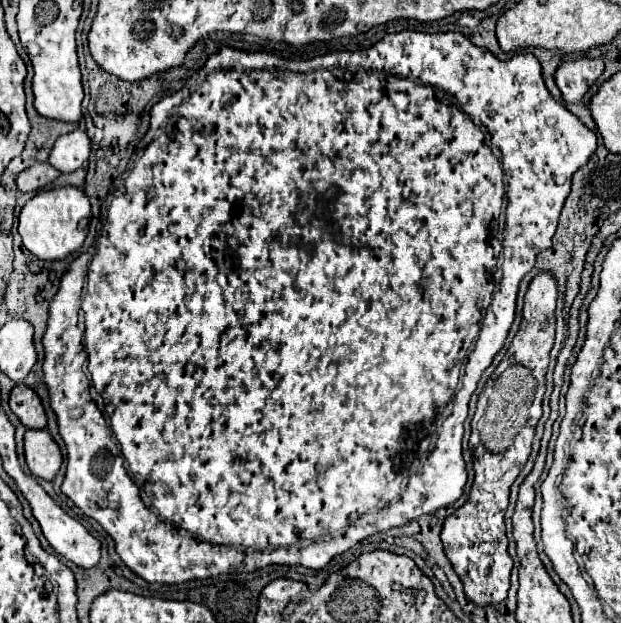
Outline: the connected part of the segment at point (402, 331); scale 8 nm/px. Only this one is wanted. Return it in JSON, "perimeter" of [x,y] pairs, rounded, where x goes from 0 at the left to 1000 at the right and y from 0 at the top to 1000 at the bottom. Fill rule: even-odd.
{"perimeter":[[[651,48],[651,51],[638,51],[638,53],[630,53],[630,55],[623,55],[623,56],[622,56],[622,58],[618,58],[618,61],[615,61],[615,63],[614,63],[614,64],[612,64],[612,66],[610,66],[610,67],[607,67],[607,69],[605,69],[605,71],[602,71],[602,72],[599,72],[599,74],[597,74],[597,75],[594,75],[594,77],[593,77],[593,79],[585,79],[585,80],[576,80],[576,82],[570,82],[570,83],[536,83],[536,85],[535,85],[535,87],[525,87],[525,88],[517,88],[517,90],[510,90],[510,91],[507,91],[507,93],[502,93],[502,95],[494,95],[494,96],[481,96],[481,98],[480,98],[480,96],[475,96],[475,95],[457,95],[457,93],[454,93],[454,91],[449,91],[449,90],[444,90],[444,88],[438,88],[438,87],[432,87],[432,85],[427,85],[427,83],[424,83],[424,82],[417,82],[417,83],[399,83],[399,82],[388,82],[388,80],[383,80],[383,79],[375,79],[375,77],[374,77],[374,75],[366,75],[366,74],[357,74],[357,75],[356,75],[356,77],[354,77],[354,79],[357,79],[357,80],[354,80],[354,83],[351,83],[351,87],[348,87],[348,90],[341,90],[341,93],[338,93],[338,96],[335,96],[335,100],[332,100],[332,103],[335,103],[335,106],[332,106],[332,109],[325,109],[325,112],[322,112],[322,119],[332,119],[332,112],[335,112],[335,119],[332,119],[332,122],[329,122],[329,128],[325,128],[325,132],[322,132],[322,135],[319,135],[319,128],[322,128],[322,119],[319,119],[319,122],[309,122],[309,125],[306,125],[306,128],[303,128],[303,135],[300,135],[300,138],[296,138],[296,144],[303,144],[303,151],[300,151],[300,157],[296,157],[296,146],[295,146],[295,143],[293,143],[293,144],[290,144],[290,146],[287,146],[287,148],[285,148],[285,149],[282,149],[282,151],[279,151],[279,152],[272,152],[272,154],[269,154],[269,156],[266,156],[266,157],[264,157],[264,159],[261,159],[261,161],[259,161],[259,162],[258,162],[258,164],[290,164],[290,170],[293,170],[293,167],[296,167],[296,177],[287,177],[287,173],[283,173],[283,177],[280,177],[280,180],[277,180],[277,189],[274,189],[274,196],[271,196],[271,202],[267,202],[267,205],[264,205],[264,212],[261,212],[261,215],[258,215],[258,218],[254,218],[254,222],[251,222],[251,225],[248,225],[248,228],[242,228],[242,231],[238,231],[238,238],[235,238],[235,244],[232,244],[232,247],[229,247],[229,254],[225,254],[225,257],[222,257],[222,260],[219,260],[219,266],[216,266],[216,273],[213,273],[213,276],[209,276],[209,283],[206,283],[206,286],[203,286],[203,289],[200,289],[200,295],[196,295],[196,302],[193,302],[193,305],[190,305],[190,308],[187,308],[187,311],[184,311],[184,318],[180,318],[180,324],[177,324],[177,334],[174,334],[174,347],[171,347],[171,356],[167,356],[167,363],[164,363],[164,366],[167,366],[167,372],[161,372],[161,382],[158,382],[158,395],[155,395],[155,408],[151,408],[151,414],[148,414],[148,421],[145,421],[145,417],[135,417],[135,414],[145,414],[145,411],[142,411],[142,408],[129,408],[129,411],[126,411],[126,417],[119,417],[119,421],[116,421],[116,427],[113,427],[113,430],[110,430],[110,437],[106,437],[106,440],[103,440],[103,443],[100,443],[100,453],[97,453],[97,462],[93,462],[93,469],[90,469],[90,475],[87,475],[87,478],[84,478],[84,485],[81,485],[81,510],[77,510],[77,526],[74,526],[74,536],[71,536],[71,543],[68,543],[68,549],[71,549],[71,565],[74,565],[74,578],[71,578],[71,613],[74,613],[74,620],[77,620],[77,626],[81,626],[81,648],[84,648],[84,658],[87,658],[87,661],[90,661],[90,668],[93,668],[93,690],[97,690],[97,700],[100,700],[100,706],[103,706],[103,713],[106,713],[106,722],[110,722],[110,745],[106,745],[106,767],[103,767],[103,777],[100,777],[100,790],[103,790],[103,793],[106,793],[106,796],[110,796],[110,799],[113,799],[113,803],[116,803],[116,806],[119,806],[119,809],[122,809],[122,812],[126,812],[126,815],[129,815],[129,819],[132,819],[132,822],[135,822],[135,825],[138,825],[138,828],[145,828],[145,831],[151,831],[151,835],[155,835],[155,838],[158,838],[158,841],[161,841],[161,844],[164,844],[164,848],[167,848],[167,851],[171,851],[171,854],[174,854],[174,857],[177,857],[177,860],[180,860],[180,867],[184,867],[184,870],[187,870],[187,886],[190,886],[190,892],[193,892],[193,896],[196,896],[196,899],[200,899],[200,905],[203,905],[203,909],[206,909],[206,912],[209,912],[209,915],[213,915],[213,918],[219,918],[219,921],[222,921],[222,925],[225,925],[225,928],[232,928],[232,931],[235,931],[235,934],[248,934],[248,937],[293,937],[293,934],[303,934],[303,931],[316,931],[316,928],[341,928],[341,925],[351,925],[351,923],[354,923],[354,921],[359,921],[359,920],[369,920],[369,918],[372,918],[372,917],[377,917],[377,915],[378,915],[378,913],[377,913],[377,912],[378,912],[378,910],[386,910],[386,912],[382,912],[382,913],[380,913],[380,915],[382,915],[382,917],[385,917],[385,918],[388,918],[388,913],[390,913],[390,912],[393,912],[393,913],[390,913],[390,915],[391,915],[391,917],[396,917],[396,918],[409,918],[409,915],[415,915],[415,912],[422,912],[422,909],[432,909],[432,905],[464,905],[464,909],[480,909],[480,905],[483,905],[483,909],[493,909],[493,912],[506,912],[506,915],[515,915],[515,912],[522,912],[522,909],[525,909],[525,905],[528,905],[528,902],[531,902],[531,899],[535,899],[535,896],[538,896],[538,892],[544,892],[544,889],[551,889],[551,886],[557,886],[557,883],[560,883],[560,880],[567,880],[567,876],[570,876],[570,873],[576,873],[576,870],[583,870],[583,867],[586,867],[586,864],[593,864],[593,860],[599,860],[599,857],[605,857],[605,854],[622,854],[622,851],[628,851],[628,848],[638,848],[638,844],[651,844],[651,841],[657,841],[657,838],[660,838],[660,835],[667,835],[667,831],[676,831],[676,828],[683,828],[683,825],[699,825],[699,822],[702,822],[702,819],[709,819],[709,815],[715,815],[715,812],[725,812],[725,809],[731,809],[731,806],[734,806],[734,803],[738,803],[738,799],[741,799],[741,796],[744,796],[744,790],[747,790],[747,780],[750,780],[750,770],[754,770],[754,764],[750,764],[750,745],[747,745],[747,735],[744,735],[744,697],[747,697],[747,674],[750,674],[750,668],[754,668],[754,645],[757,645],[757,636],[760,636],[760,629],[763,629],[763,626],[767,626],[767,616],[770,616],[770,610],[773,610],[773,604],[776,604],[776,597],[779,597],[779,594],[783,594],[783,591],[786,591],[786,587],[789,587],[789,584],[792,584],[792,578],[795,578],[795,571],[799,571],[799,568],[802,568],[802,565],[805,565],[805,562],[808,562],[808,555],[812,555],[812,549],[815,549],[815,539],[818,539],[818,533],[821,533],[821,523],[824,523],[824,517],[828,517],[828,494],[831,494],[831,472],[834,472],[834,456],[837,456],[837,449],[841,449],[841,446],[844,446],[844,443],[847,443],[847,440],[850,440],[850,437],[853,437],[853,433],[857,433],[857,427],[860,427],[860,417],[863,417],[863,411],[866,411],[866,408],[870,408],[870,404],[873,404],[873,401],[879,401],[879,398],[886,398],[886,395],[889,395],[889,379],[892,379],[892,372],[895,372],[895,360],[899,360],[899,347],[902,347],[902,340],[905,340],[905,331],[908,331],[908,321],[911,321],[911,315],[915,315],[915,311],[918,311],[918,295],[921,295],[921,283],[924,283],[924,276],[928,276],[928,273],[931,273],[931,270],[937,270],[937,266],[940,266],[940,263],[947,263],[947,257],[950,257],[950,250],[953,250],[953,247],[957,247],[957,244],[960,244],[960,231],[963,231],[963,225],[960,225],[960,215],[957,215],[957,212],[950,212],[950,209],[947,209],[947,205],[944,205],[944,202],[940,202],[940,199],[937,199],[937,196],[934,196],[934,193],[931,193],[931,189],[928,189],[928,186],[924,186],[924,183],[921,183],[921,180],[915,180],[915,177],[911,177],[911,173],[908,173],[908,170],[905,170],[905,167],[899,167],[899,164],[895,164],[895,161],[892,161],[892,157],[889,157],[889,151],[886,151],[886,148],[882,148],[882,141],[879,141],[879,135],[876,135],[876,125],[873,125],[873,112],[870,112],[870,100],[866,100],[866,96],[863,96],[863,93],[860,93],[860,90],[857,90],[857,87],[834,87],[834,90],[828,90],[828,93],[821,93],[821,96],[815,96],[815,100],[808,100],[808,96],[802,96],[802,93],[799,93],[799,90],[795,90],[795,87],[792,87],[792,83],[789,83],[789,80],[779,80],[779,77],[770,77],[770,74],[763,74],[763,71],[760,71],[760,67],[757,67],[757,64],[754,64],[754,61],[750,61],[750,58],[747,58],[747,55],[741,55],[741,51],[705,51],[705,55],[683,55],[683,51],[663,51],[663,48]],[[341,103],[348,103],[348,108],[351,108],[351,109],[348,109],[348,112],[338,112],[338,109],[341,109]],[[382,104],[390,104],[390,106],[391,106],[391,108],[393,108],[393,109],[395,109],[395,112],[396,112],[396,114],[401,114],[401,112],[403,112],[403,114],[404,114],[404,112],[419,112],[419,111],[433,111],[433,112],[464,112],[464,114],[469,114],[469,116],[467,116],[467,117],[465,117],[465,120],[464,120],[464,119],[451,119],[451,116],[393,116],[393,112],[377,112],[377,109],[370,109],[370,108],[378,108],[378,106],[382,106]],[[712,144],[715,144],[715,148],[721,148],[721,151],[725,151],[725,154],[728,154],[728,157],[731,157],[731,161],[734,161],[734,167],[738,167],[738,173],[741,173],[741,177],[738,177],[738,173],[734,173],[734,170],[731,170],[731,167],[728,167],[728,164],[725,164],[725,157],[718,157],[718,151],[712,151]],[[750,183],[754,183],[754,186],[757,186],[757,189],[763,189],[763,193],[773,193],[773,196],[776,196],[776,199],[778,199],[778,201],[779,201],[779,202],[781,202],[781,204],[783,204],[783,205],[786,205],[786,212],[789,212],[789,218],[792,218],[792,223],[791,223],[791,228],[792,228],[792,233],[794,233],[794,234],[797,234],[797,236],[799,236],[799,241],[808,241],[808,246],[807,246],[807,244],[805,244],[805,247],[807,247],[807,249],[805,249],[805,250],[804,250],[804,252],[807,252],[807,250],[808,250],[808,254],[805,254],[805,260],[807,260],[807,262],[808,262],[808,266],[805,266],[805,260],[802,260],[802,257],[799,257],[799,254],[795,254],[795,247],[792,247],[792,241],[789,241],[789,238],[786,238],[786,234],[783,234],[783,228],[779,228],[779,215],[776,215],[776,212],[773,212],[773,205],[770,205],[770,202],[767,202],[767,199],[763,199],[763,196],[760,196],[760,193],[757,193],[757,189],[750,189]],[[808,268],[810,268],[810,274],[812,274],[812,278],[813,278],[813,284],[815,284],[815,289],[818,289],[818,308],[815,308],[815,324],[818,324],[818,327],[815,327],[815,360],[812,360],[812,376],[808,376],[808,379],[812,379],[812,382],[808,382],[808,392],[802,392],[802,385],[799,385],[799,372],[802,372],[802,369],[799,369],[799,360],[802,360],[802,347],[805,347],[805,340],[808,340],[808,315],[812,315],[812,302],[808,302],[808,283],[812,283],[812,279],[808,279]],[[805,401],[808,401],[808,404],[812,404],[812,424],[808,424],[808,449],[805,449],[805,469],[802,469],[802,472],[795,472],[795,478],[792,478],[792,491],[789,491],[789,494],[792,494],[792,501],[795,501],[795,510],[799,510],[799,514],[795,514],[795,520],[779,520],[779,523],[776,523],[776,530],[773,530],[773,526],[770,526],[770,517],[776,517],[776,510],[779,510],[779,504],[783,504],[783,494],[786,494],[786,488],[789,488],[789,472],[792,472],[792,465],[795,465],[795,453],[792,453],[792,443],[795,443],[795,433],[799,433],[799,424],[802,424],[802,411],[805,411]],[[138,440],[142,440],[142,459],[138,459],[138,472],[135,472],[135,482],[132,482],[132,459],[135,459],[135,449],[138,449]],[[129,485],[132,485],[132,498],[135,498],[135,514],[138,514],[138,533],[135,533],[135,546],[138,546],[138,562],[132,562],[132,533],[129,533],[129,526],[126,526],[126,498],[129,498]],[[138,565],[142,565],[142,594],[145,594],[145,604],[148,604],[148,616],[151,616],[151,623],[155,623],[155,626],[158,626],[158,632],[161,632],[161,636],[164,636],[164,639],[167,639],[167,648],[171,648],[171,665],[174,665],[174,671],[177,671],[177,681],[180,681],[180,690],[184,690],[184,700],[187,700],[187,706],[190,706],[190,709],[193,709],[193,716],[196,716],[196,729],[200,729],[200,735],[203,735],[203,738],[206,738],[206,748],[209,748],[209,758],[213,758],[213,764],[216,764],[216,770],[219,770],[219,777],[222,777],[222,780],[229,780],[229,787],[232,787],[232,790],[235,790],[235,796],[238,796],[238,799],[242,799],[242,809],[245,809],[245,815],[251,815],[251,819],[254,819],[254,822],[258,822],[258,828],[261,828],[261,831],[267,831],[267,835],[271,835],[271,838],[267,838],[267,835],[261,835],[261,831],[258,831],[258,828],[254,828],[254,825],[248,825],[248,822],[245,822],[245,819],[242,819],[242,815],[238,815],[238,812],[235,812],[235,809],[232,809],[232,806],[229,806],[229,799],[225,799],[225,787],[222,787],[222,780],[219,780],[219,777],[216,777],[216,774],[213,774],[213,767],[209,767],[209,764],[206,764],[206,758],[203,758],[203,751],[200,751],[200,735],[196,735],[196,729],[193,729],[193,719],[190,719],[190,713],[187,713],[187,706],[184,706],[184,703],[180,703],[180,690],[177,690],[177,687],[174,687],[174,684],[171,684],[171,674],[167,674],[167,671],[164,671],[164,661],[161,661],[161,655],[158,655],[158,652],[155,652],[155,645],[151,645],[151,642],[148,642],[148,636],[145,636],[145,610],[142,610],[142,604],[138,604],[138,597],[135,597],[135,581],[138,581]],[[750,568],[754,568],[754,581],[750,581],[750,586],[749,586],[749,597],[747,597],[747,602],[746,602],[746,604],[744,604],[744,623],[741,623],[741,629],[738,629],[738,632],[734,632],[734,636],[731,636],[731,642],[728,642],[728,645],[731,645],[731,658],[728,658],[728,665],[725,665],[725,668],[721,668],[721,671],[718,671],[718,674],[715,674],[715,681],[712,681],[712,687],[709,687],[709,697],[705,697],[705,692],[704,692],[704,700],[691,700],[691,698],[689,698],[689,687],[692,687],[692,684],[696,684],[696,677],[699,677],[699,668],[702,668],[702,652],[712,652],[712,655],[715,655],[715,652],[718,652],[718,648],[721,648],[721,642],[725,642],[725,632],[721,632],[721,629],[705,629],[705,623],[709,623],[709,626],[712,626],[712,623],[718,623],[718,620],[731,620],[731,616],[738,616],[738,604],[741,604],[741,587],[744,587],[744,578],[747,578],[747,575],[750,575]],[[277,838],[280,838],[280,841],[283,841],[283,844],[293,844],[293,851],[303,851],[303,854],[304,854],[304,856],[308,856],[308,857],[311,857],[311,859],[312,859],[312,860],[317,860],[317,862],[322,862],[322,864],[325,864],[325,867],[327,867],[327,868],[325,868],[325,867],[319,867],[319,864],[312,864],[312,860],[303,860],[303,857],[290,857],[290,854],[283,854],[283,848],[280,848],[280,841],[277,841]],[[491,867],[499,867],[499,868],[501,868],[501,872],[499,872],[499,873],[498,873],[498,875],[496,875],[496,876],[493,876],[493,880],[480,880],[480,872],[481,872],[481,870],[483,870],[483,868],[491,868]],[[409,884],[422,884],[422,886],[419,886],[419,899],[415,899],[415,902],[412,902],[412,892],[409,892],[409,889],[403,889],[403,888],[404,888],[404,886],[409,886]]]}

